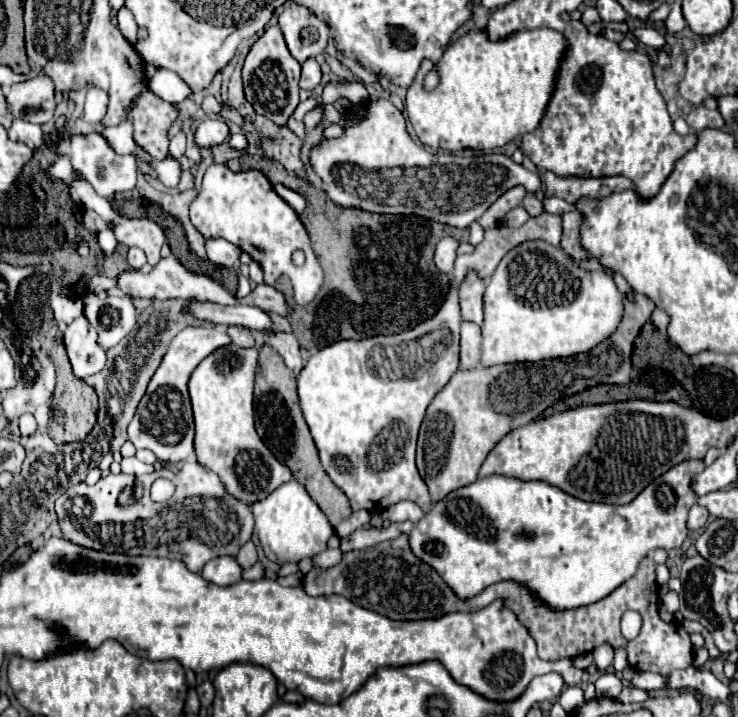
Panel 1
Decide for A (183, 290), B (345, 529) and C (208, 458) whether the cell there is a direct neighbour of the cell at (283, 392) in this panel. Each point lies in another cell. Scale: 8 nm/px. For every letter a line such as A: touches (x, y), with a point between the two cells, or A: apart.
A: apart
B: touches (343, 519)
C: touches (272, 454)

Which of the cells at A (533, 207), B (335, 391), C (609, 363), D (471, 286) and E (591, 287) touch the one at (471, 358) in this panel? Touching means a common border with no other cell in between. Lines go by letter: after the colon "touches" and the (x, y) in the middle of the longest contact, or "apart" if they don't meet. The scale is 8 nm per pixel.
A: apart
B: touches (459, 345)
C: touches (470, 368)
D: touches (472, 321)
E: touches (480, 345)

